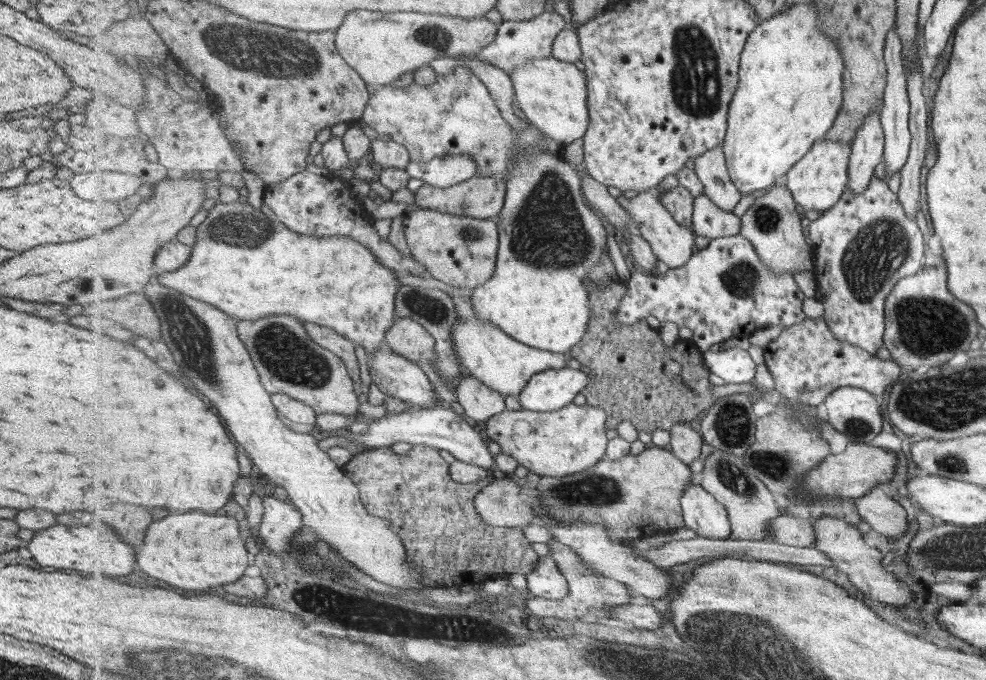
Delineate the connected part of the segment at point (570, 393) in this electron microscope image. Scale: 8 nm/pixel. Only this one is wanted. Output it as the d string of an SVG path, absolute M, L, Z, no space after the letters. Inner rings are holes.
M549 369L533 375L518 400L523 409L553 412L571 404L590 382L581 369Z

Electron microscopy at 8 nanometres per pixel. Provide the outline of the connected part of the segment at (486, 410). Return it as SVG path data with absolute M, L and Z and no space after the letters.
M471 374L461 376L453 389L471 421L487 422L507 410L505 396Z

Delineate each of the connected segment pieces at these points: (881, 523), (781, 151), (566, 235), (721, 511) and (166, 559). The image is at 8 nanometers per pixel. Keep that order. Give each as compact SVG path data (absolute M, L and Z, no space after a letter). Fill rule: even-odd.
M877 486L856 499L856 505L862 520L881 535L901 537L910 527L907 504L891 498L883 486Z
M800 2L783 11L781 14L762 21L760 26L752 32L748 38L745 50L742 54L742 61L740 64L740 84L739 89L735 92L732 104L729 108L728 115L728 132L723 142L723 150L727 155L727 166L737 188L744 195L758 195L764 193L770 187L783 180L786 174L799 163L805 155L813 149L813 146L818 141L825 139L827 130L831 130L839 117L839 111L843 106L843 70L845 70L845 62L843 62L843 54L837 50L837 44L819 30L819 8L813 6L813 3Z
M515 149L513 160L504 178L508 194L503 211L494 219L500 230L496 274L489 282L473 289L470 298L482 321L499 325L515 340L554 353L574 352L590 330L592 298L585 282L604 258L604 250L609 246L607 230L584 196L580 168L550 153L523 155L521 149Z
M691 483L682 496L686 528L710 539L731 538L732 526L728 509L703 484Z
M205 512L167 516L151 524L137 558L147 574L185 590L223 588L223 584L240 581L249 566L249 552L241 540L239 522L229 516L209 516Z

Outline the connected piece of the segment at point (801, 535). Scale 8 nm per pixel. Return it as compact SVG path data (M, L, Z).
M783 513L770 524L772 540L794 547L815 547L816 534L811 518L799 518Z

